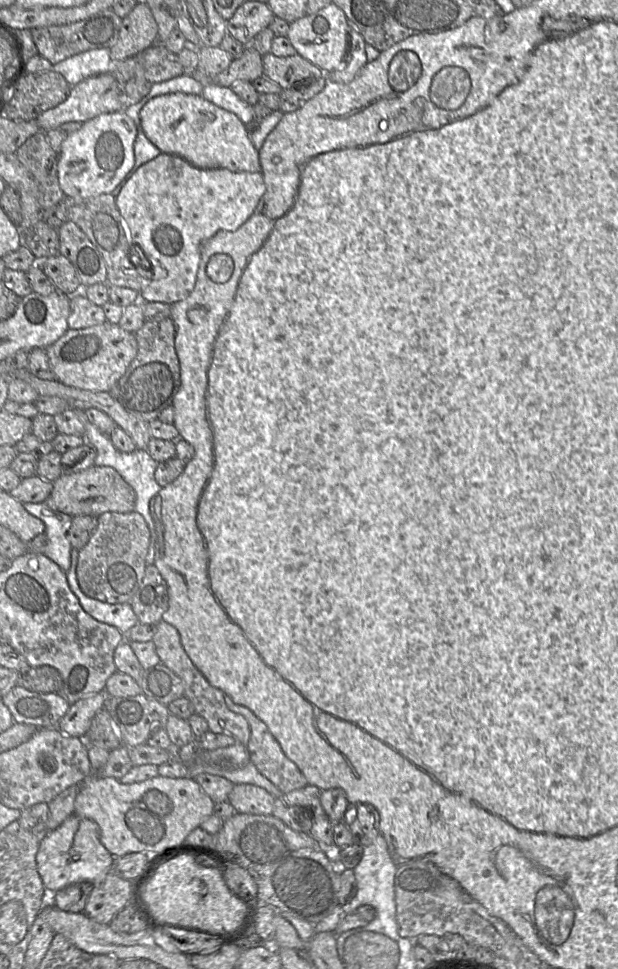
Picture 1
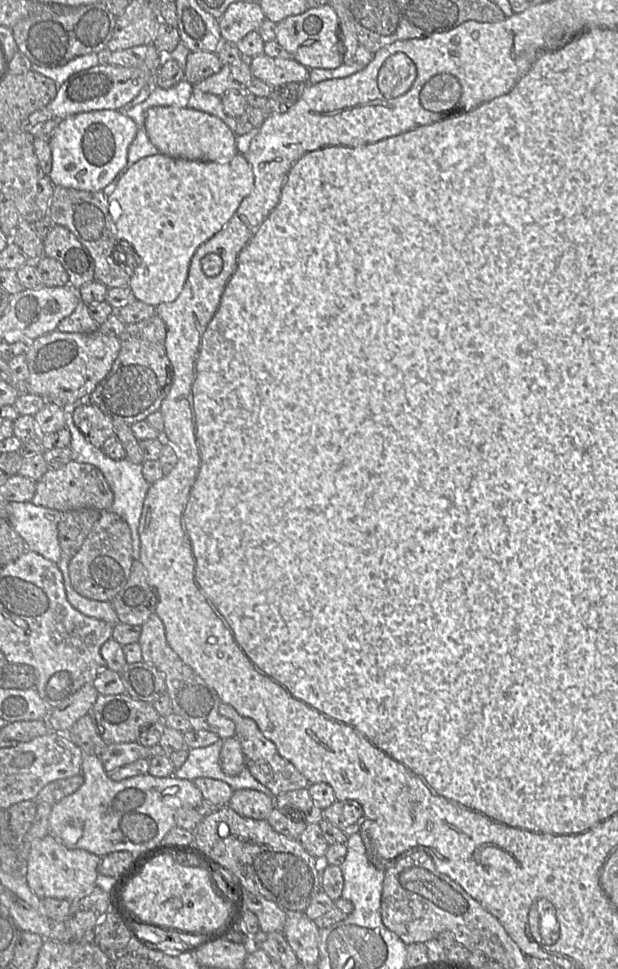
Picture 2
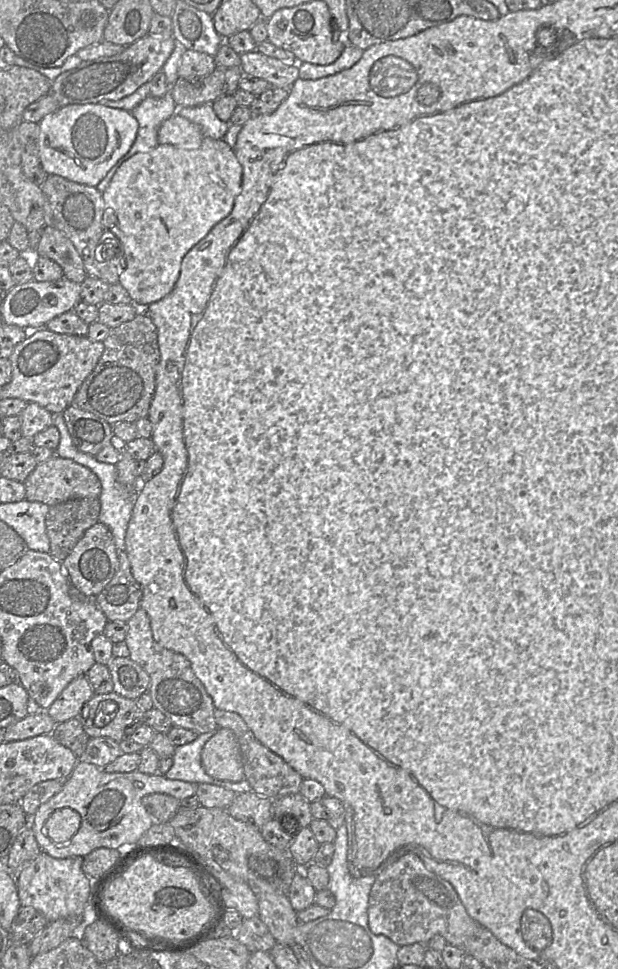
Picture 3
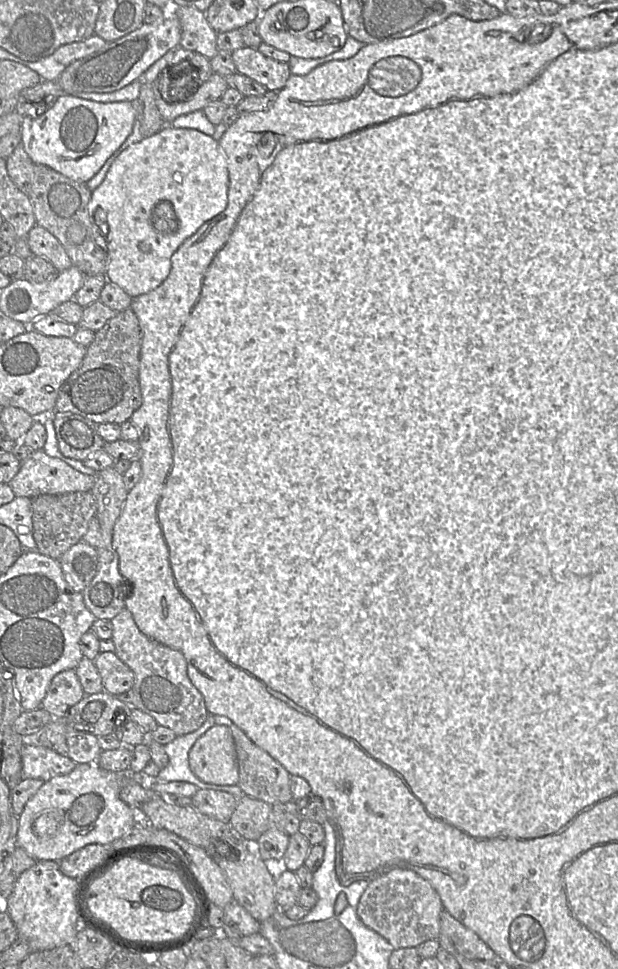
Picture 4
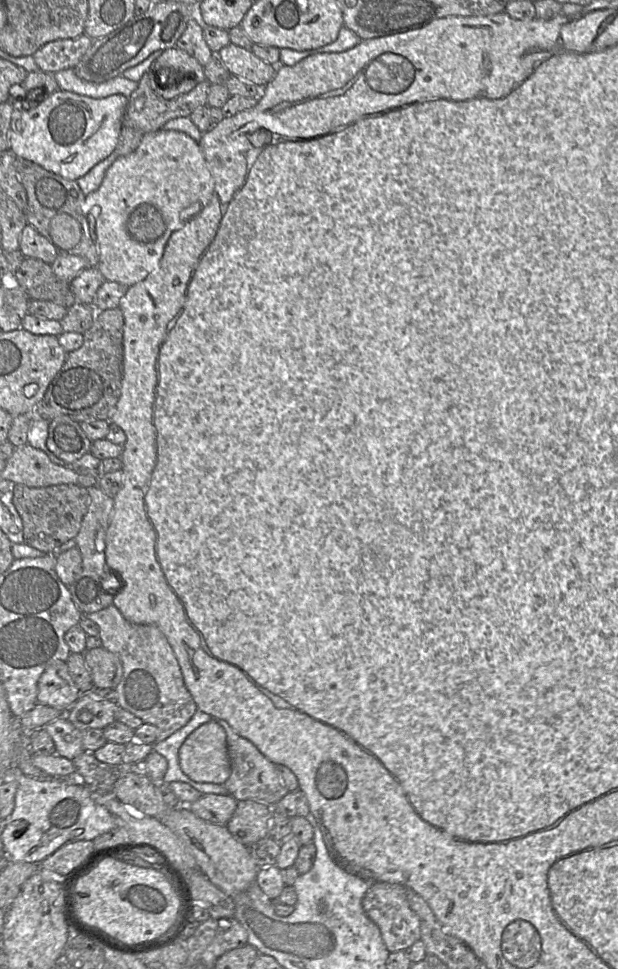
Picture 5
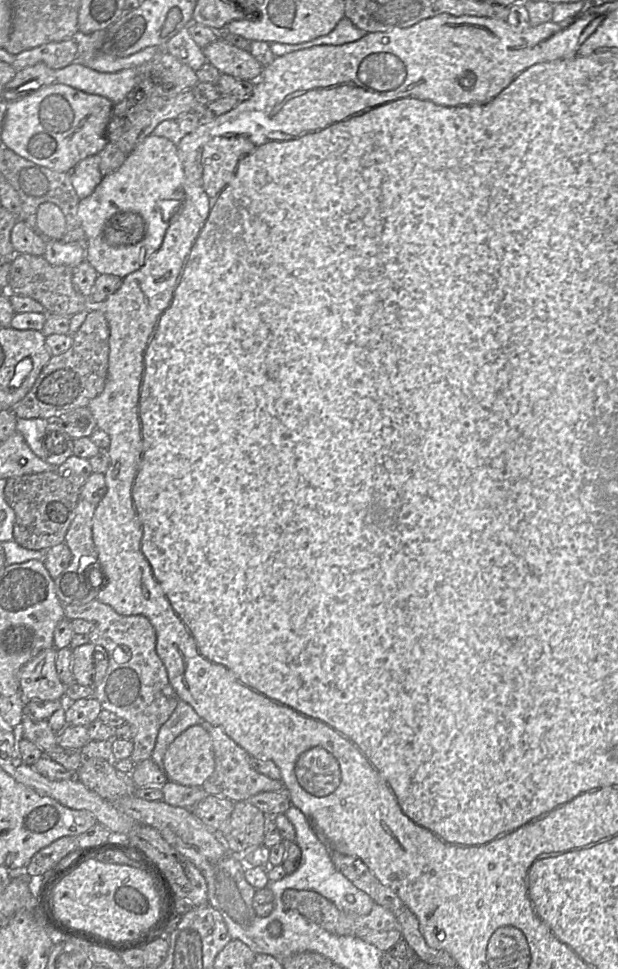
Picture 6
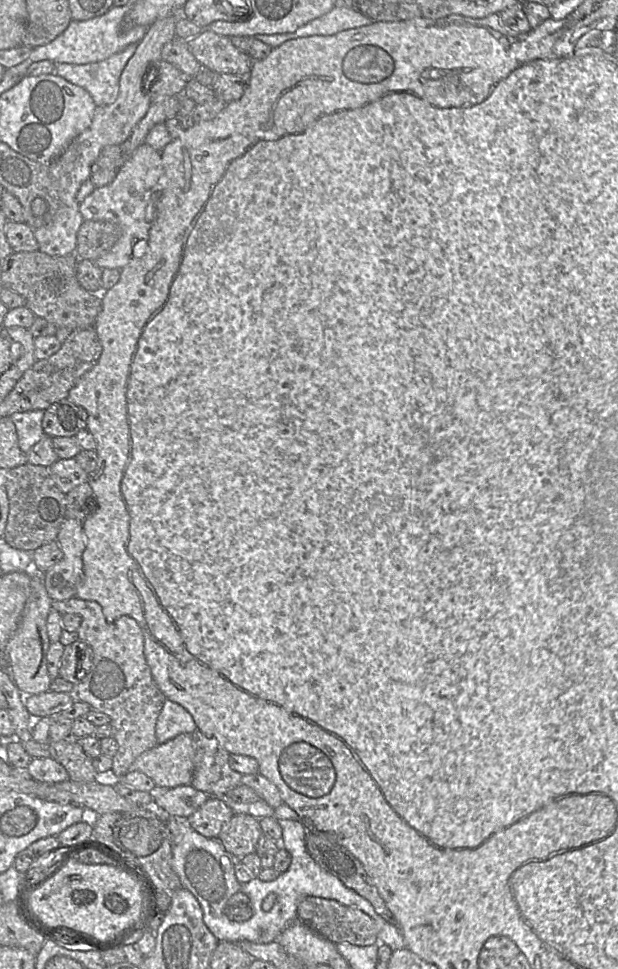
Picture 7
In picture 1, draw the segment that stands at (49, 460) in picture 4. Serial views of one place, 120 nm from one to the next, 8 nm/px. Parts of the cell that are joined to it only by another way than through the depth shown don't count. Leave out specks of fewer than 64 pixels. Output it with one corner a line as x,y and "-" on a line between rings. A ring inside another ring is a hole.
93,465
85,470
62,474
53,483
53,490
45,500
52,510
74,516
95,516
106,512
129,513
134,511
136,493
122,476
110,466

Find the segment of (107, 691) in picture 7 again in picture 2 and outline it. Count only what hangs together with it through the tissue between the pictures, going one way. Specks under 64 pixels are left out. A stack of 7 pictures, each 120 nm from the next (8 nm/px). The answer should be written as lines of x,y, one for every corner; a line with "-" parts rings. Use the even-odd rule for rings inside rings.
152,613
141,626
138,644
142,651
142,661
152,665
164,675
166,693
170,699
173,713
188,720
194,730
213,732
220,739
235,736
234,722
219,713
221,700
217,693
171,649
166,640
163,622
156,613

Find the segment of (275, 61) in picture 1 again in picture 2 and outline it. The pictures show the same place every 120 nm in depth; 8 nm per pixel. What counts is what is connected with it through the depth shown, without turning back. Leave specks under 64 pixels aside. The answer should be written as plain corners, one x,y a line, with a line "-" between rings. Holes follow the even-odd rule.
261,54
249,61
253,77
259,78
274,87
290,82
308,81
307,67
295,59
283,59

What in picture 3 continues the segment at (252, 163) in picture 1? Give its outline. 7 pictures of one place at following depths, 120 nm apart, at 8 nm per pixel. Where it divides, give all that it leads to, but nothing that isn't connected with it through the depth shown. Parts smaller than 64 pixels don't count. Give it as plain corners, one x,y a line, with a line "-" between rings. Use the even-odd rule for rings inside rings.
179,114
167,118
157,133
159,144
174,145
182,149
197,149
203,138
200,127

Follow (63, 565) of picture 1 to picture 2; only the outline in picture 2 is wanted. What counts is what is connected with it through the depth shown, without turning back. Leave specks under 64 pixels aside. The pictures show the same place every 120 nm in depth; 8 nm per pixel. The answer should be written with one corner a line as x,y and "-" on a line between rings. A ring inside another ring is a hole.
9,502
7,521
22,537
28,550
58,565
62,551
58,524
62,512
30,502

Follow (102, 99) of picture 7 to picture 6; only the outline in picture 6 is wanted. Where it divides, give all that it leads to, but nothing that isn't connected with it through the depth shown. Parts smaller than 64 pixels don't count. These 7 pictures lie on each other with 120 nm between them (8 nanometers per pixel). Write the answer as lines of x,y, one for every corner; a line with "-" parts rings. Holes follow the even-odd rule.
72,63
55,70
55,76
57,83
71,86
88,94
104,96
114,105
120,103
138,84
138,68
104,73
79,63

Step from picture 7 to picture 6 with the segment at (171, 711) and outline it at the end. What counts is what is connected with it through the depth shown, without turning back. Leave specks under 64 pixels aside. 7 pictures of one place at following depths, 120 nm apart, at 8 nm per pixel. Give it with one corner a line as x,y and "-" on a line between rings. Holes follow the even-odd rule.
180,700
169,719
160,727
150,759
164,772
163,757
170,744
189,727
203,725
203,722
188,703

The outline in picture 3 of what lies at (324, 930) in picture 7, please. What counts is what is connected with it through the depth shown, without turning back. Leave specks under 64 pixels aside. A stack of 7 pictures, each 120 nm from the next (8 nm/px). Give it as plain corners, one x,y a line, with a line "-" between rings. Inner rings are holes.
414,853
404,854
376,876
369,894
368,923
374,934
382,934
400,947
414,943
425,945
433,936
441,935
448,944
463,948
466,940
473,936
479,927
483,927
467,913
453,886
428,870

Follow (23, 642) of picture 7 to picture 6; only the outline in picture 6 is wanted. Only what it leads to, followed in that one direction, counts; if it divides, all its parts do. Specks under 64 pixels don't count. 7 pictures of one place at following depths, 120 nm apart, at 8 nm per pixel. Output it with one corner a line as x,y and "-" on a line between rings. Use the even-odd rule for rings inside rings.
49,648
30,660
19,673
19,684
24,700
55,701
65,696
64,685
56,671
56,652

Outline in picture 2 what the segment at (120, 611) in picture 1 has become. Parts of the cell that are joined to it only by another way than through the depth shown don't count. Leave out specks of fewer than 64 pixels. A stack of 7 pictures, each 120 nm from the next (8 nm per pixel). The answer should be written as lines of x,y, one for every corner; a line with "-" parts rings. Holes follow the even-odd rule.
63,555
58,563
59,570
62,573
66,597
69,603
82,614
98,620
103,620
112,625
120,623
116,611
111,602
98,601
81,596
73,588
69,575
69,562
71,557

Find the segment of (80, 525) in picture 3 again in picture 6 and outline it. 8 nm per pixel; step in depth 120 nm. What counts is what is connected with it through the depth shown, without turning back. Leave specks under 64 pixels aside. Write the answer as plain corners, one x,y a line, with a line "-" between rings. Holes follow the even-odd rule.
56,471
7,479
5,499
15,512
13,540
29,550
46,552
65,542
65,537
80,501
80,489

